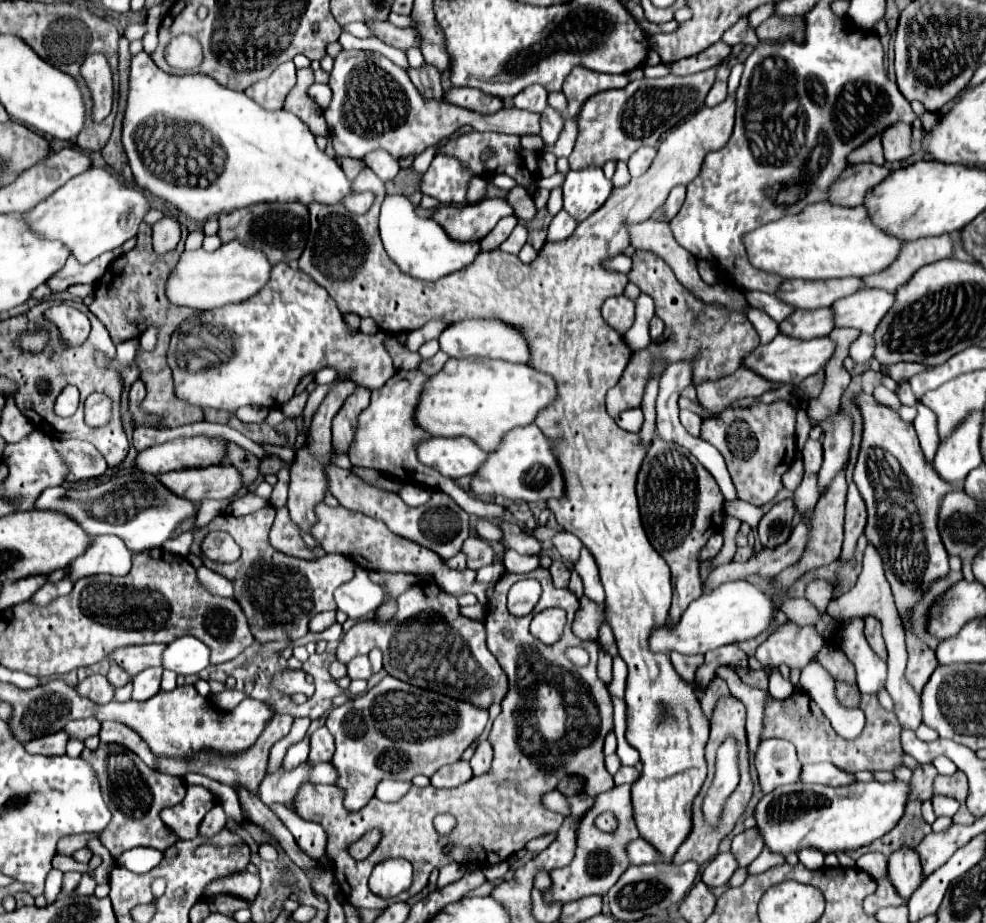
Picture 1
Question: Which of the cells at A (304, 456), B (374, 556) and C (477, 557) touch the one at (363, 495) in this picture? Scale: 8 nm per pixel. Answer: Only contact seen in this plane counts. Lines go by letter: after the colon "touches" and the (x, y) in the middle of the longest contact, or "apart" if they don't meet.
A: touches (325, 475)
B: touches (392, 530)
C: touches (463, 543)

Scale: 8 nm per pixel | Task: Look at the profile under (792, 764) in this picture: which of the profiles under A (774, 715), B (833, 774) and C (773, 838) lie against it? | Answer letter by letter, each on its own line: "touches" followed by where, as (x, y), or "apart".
A: touches (790, 742)
B: touches (799, 773)
C: touches (782, 785)

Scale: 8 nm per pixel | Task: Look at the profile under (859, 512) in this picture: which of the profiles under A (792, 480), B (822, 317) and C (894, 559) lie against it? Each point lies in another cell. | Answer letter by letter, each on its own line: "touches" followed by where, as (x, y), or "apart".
A: apart
B: apart
C: touches (865, 504)

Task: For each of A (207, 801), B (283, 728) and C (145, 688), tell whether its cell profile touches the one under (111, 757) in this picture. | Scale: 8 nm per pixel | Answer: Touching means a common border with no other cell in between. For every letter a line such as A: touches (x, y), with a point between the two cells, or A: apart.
A: touches (171, 806)
B: touches (171, 774)
C: apart

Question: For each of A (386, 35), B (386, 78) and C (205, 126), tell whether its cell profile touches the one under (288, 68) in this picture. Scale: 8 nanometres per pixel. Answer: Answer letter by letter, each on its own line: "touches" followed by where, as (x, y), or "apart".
A: apart
B: apart
C: touches (260, 105)

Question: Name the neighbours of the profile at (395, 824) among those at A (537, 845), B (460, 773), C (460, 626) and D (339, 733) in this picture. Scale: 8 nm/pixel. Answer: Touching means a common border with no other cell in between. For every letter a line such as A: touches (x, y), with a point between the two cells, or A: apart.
A: touches (538, 837)
B: touches (452, 787)
C: touches (497, 661)
D: touches (342, 803)

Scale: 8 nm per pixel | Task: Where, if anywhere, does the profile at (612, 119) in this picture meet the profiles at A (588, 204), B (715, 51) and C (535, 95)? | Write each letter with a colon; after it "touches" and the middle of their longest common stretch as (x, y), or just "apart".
A: touches (586, 167)
B: touches (692, 73)
C: apart

